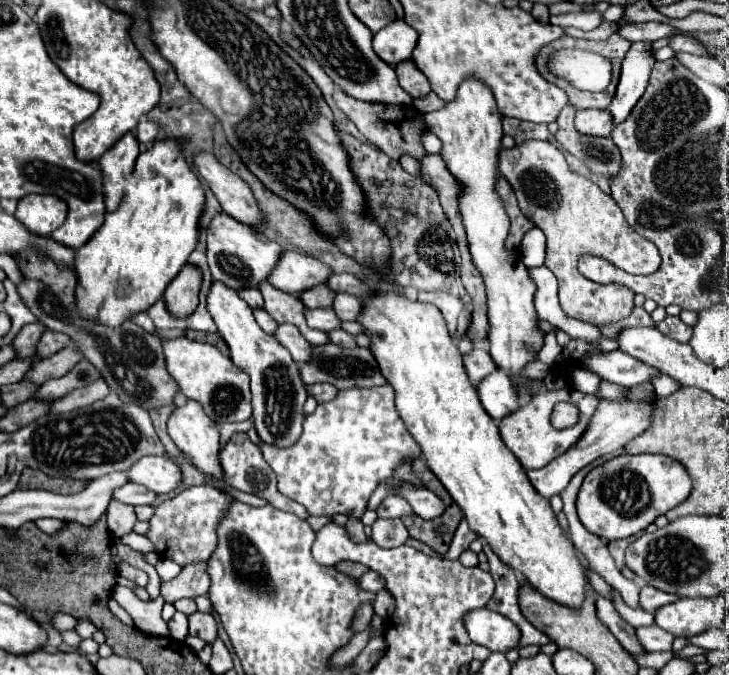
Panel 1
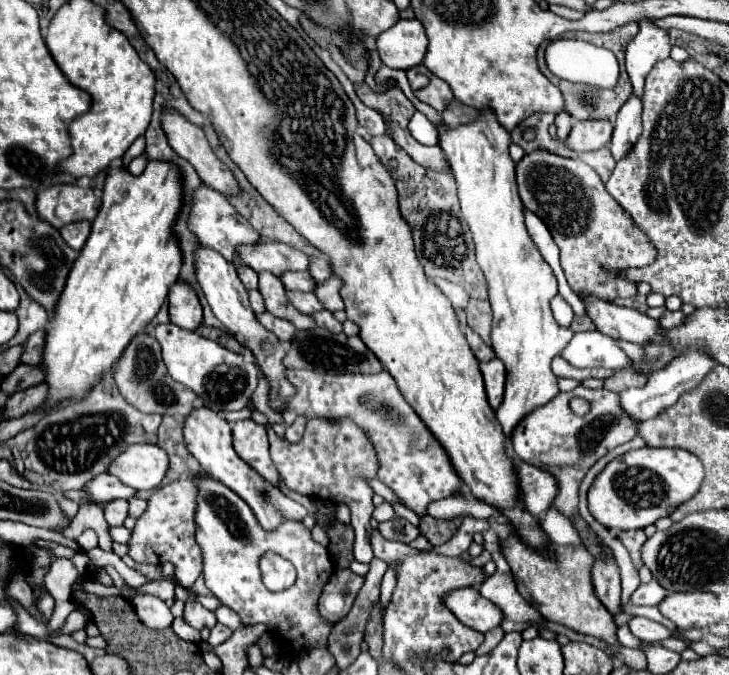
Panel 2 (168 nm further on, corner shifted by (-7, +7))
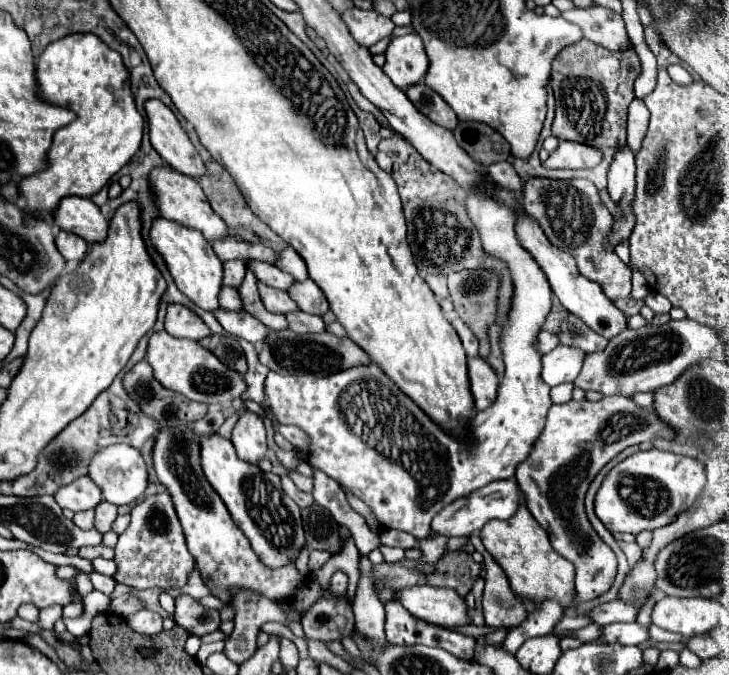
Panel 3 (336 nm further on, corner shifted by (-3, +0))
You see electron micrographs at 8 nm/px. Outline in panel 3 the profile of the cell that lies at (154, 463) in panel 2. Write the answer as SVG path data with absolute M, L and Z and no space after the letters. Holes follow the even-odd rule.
M111 445L95 455L95 461L91 461L89 477L103 489L105 501L113 505L127 505L143 497L147 489L147 463L143 461L139 449L131 445Z

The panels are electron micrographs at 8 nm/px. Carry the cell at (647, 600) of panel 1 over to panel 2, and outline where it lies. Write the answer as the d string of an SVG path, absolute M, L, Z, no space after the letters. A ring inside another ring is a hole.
M651 580L649 584L641 584L631 594L631 604L635 604L635 606L657 606L663 600L663 596L667 596L665 588L657 580Z

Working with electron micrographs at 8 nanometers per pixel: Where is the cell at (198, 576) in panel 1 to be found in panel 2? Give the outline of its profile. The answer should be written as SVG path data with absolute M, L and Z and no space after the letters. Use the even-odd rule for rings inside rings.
M147 582L141 588L135 588L137 594L151 594L161 598L163 602L171 600L175 596L175 586L171 582Z

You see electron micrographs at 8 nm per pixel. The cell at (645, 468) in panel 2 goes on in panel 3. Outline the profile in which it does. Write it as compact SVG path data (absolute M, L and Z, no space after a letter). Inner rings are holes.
M659 449L639 451L609 471L595 497L595 515L611 533L653 531L689 509L703 485L705 467L697 459Z

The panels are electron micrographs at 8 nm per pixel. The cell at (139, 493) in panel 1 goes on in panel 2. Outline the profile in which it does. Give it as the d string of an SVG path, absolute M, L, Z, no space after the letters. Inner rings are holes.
M111 474L95 476L91 482L87 482L87 486L83 490L95 502L109 502L109 500L115 500L115 498L125 498L127 500L135 494L133 488L125 486L123 482L119 482L119 478L115 478Z

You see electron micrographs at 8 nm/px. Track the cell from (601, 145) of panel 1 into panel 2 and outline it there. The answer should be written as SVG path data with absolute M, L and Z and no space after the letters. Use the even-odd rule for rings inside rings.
M561 112L561 114L557 114L557 118L555 118L555 126L557 126L559 138L565 140L567 134L569 134L569 130L571 130L571 126L573 126L573 118L571 118L567 112Z

